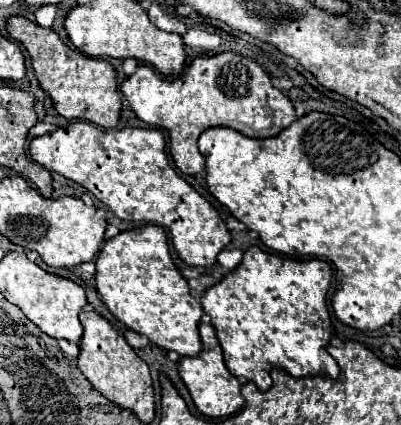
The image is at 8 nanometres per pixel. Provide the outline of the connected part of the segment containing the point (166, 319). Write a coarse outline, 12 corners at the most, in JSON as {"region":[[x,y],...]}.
{"region":[[158,225],[96,259],[112,315],[180,357],[200,353],[202,305]]}

